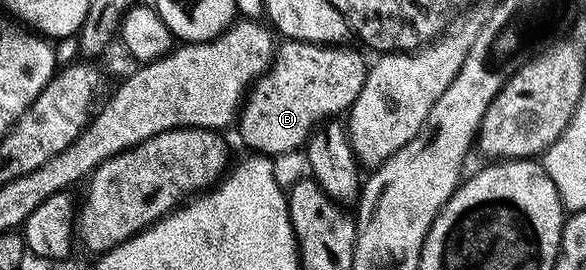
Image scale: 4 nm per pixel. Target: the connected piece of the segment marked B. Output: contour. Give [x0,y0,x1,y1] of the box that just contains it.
[239,40,367,158]

